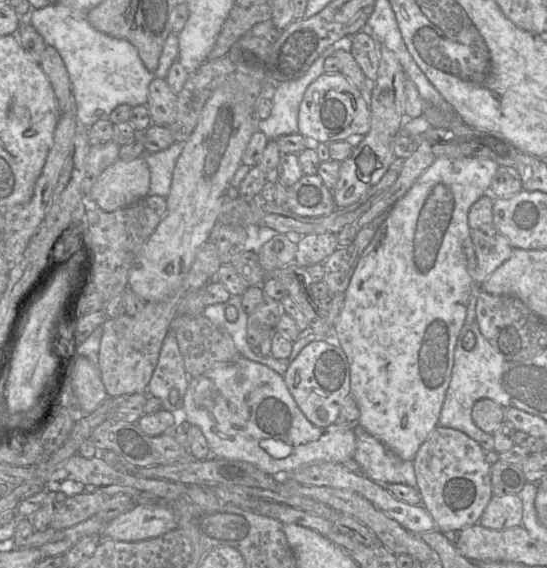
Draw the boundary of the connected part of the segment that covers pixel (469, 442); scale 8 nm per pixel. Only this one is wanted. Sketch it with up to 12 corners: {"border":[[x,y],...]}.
{"border":[[437,426],[413,463],[442,533],[477,524],[493,497],[485,450]]}

